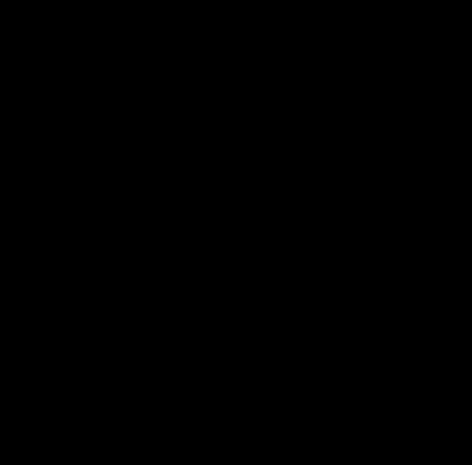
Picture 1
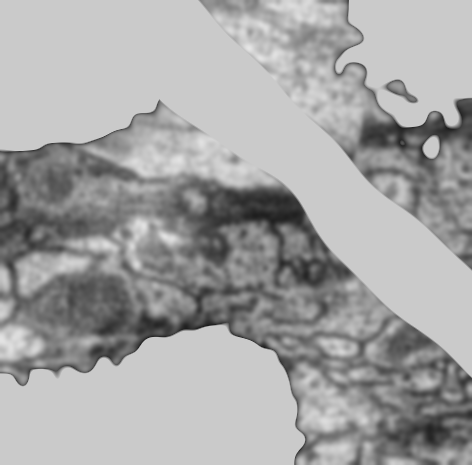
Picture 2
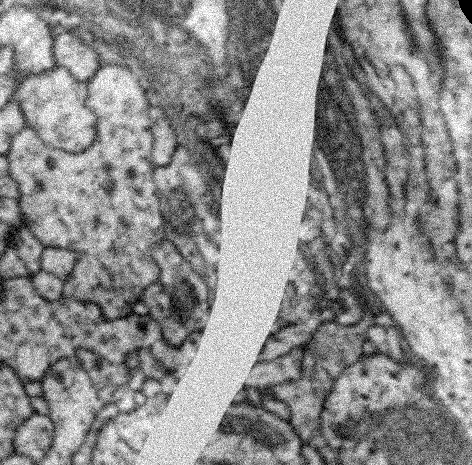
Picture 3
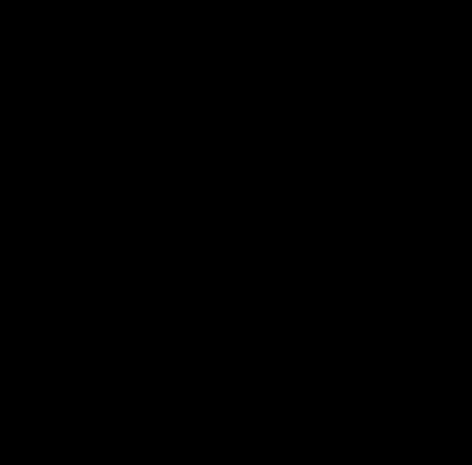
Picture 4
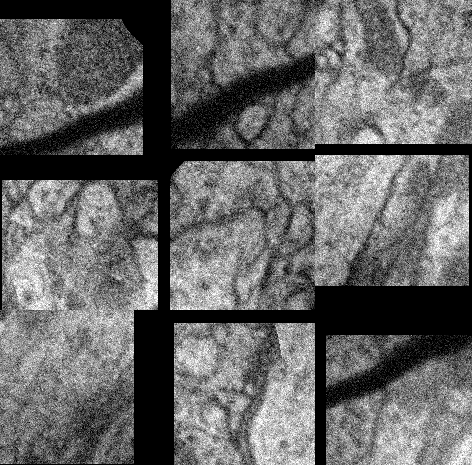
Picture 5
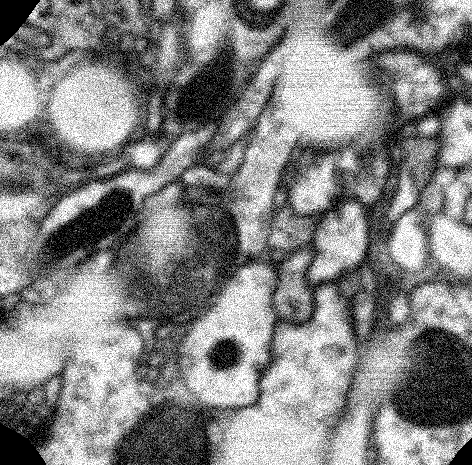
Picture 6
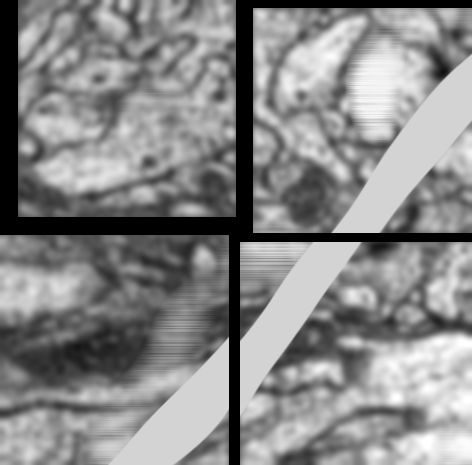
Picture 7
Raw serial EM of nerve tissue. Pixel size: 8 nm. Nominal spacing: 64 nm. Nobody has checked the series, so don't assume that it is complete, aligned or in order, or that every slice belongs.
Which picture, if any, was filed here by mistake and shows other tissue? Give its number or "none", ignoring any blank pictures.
6

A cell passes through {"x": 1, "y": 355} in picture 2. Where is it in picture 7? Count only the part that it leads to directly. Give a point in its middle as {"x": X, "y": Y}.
{"x": 63, "y": 118}

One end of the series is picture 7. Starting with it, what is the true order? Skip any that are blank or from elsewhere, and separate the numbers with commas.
7, 3, 5, 2

